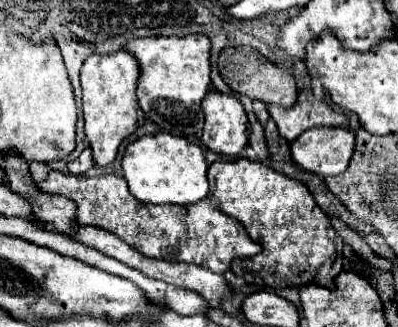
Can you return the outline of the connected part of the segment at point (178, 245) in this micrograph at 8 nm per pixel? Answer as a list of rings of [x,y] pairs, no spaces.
[[[51,171],[47,179],[39,183],[39,189],[69,197],[77,205],[79,225],[105,229],[147,257],[195,263],[211,269],[213,273],[223,273],[229,269],[233,259],[253,257],[261,251],[239,221],[227,217],[217,207],[211,207],[209,201],[201,201],[191,207],[151,207],[149,203],[139,203],[129,193],[127,181],[119,175],[79,177]]]

